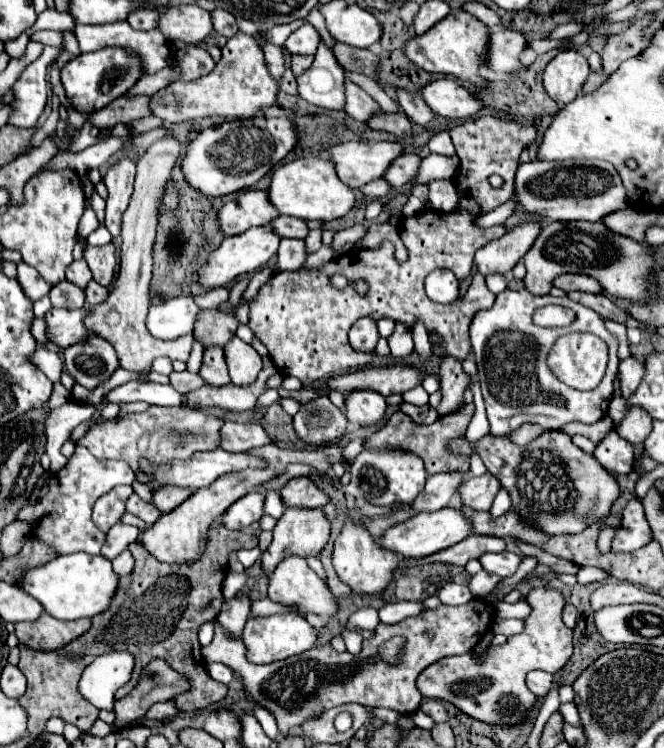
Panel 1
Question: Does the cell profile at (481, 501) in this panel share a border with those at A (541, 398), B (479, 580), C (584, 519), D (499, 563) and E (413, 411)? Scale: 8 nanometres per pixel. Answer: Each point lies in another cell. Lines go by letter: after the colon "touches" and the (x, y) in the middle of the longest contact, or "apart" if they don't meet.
A: apart
B: apart
C: touches (495, 477)
D: apart
E: apart

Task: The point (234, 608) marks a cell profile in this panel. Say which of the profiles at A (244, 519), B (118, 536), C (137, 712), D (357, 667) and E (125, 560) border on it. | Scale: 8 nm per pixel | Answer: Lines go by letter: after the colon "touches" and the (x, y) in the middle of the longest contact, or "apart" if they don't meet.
A: apart
B: apart
C: apart
D: touches (225, 632)
E: apart

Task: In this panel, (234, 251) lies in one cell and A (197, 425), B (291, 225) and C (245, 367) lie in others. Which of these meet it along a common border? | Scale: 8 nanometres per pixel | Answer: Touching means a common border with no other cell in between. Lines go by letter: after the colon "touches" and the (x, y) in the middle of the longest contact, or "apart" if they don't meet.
A: apart
B: touches (274, 232)
C: apart

